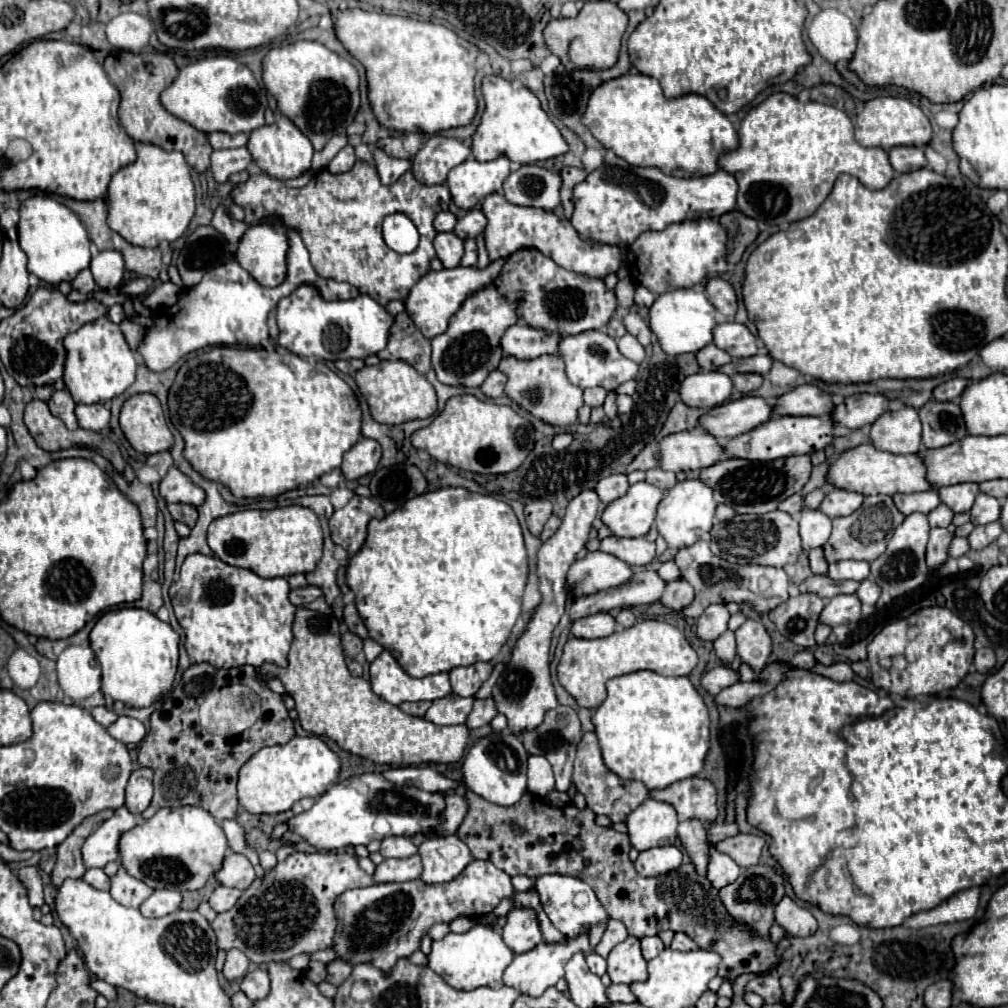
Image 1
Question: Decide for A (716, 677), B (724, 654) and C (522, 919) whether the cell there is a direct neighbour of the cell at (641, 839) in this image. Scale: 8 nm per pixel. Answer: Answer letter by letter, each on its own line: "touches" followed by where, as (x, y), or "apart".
A: apart
B: apart
C: apart

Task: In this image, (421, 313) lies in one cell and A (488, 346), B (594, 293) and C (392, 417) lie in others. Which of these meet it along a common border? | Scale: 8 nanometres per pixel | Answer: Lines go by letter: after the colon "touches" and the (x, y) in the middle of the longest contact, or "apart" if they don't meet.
A: touches (458, 310)
B: touches (500, 271)
C: apart

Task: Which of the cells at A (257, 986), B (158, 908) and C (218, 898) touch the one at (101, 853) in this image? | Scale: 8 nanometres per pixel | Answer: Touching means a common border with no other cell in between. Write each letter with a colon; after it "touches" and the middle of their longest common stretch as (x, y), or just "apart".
A: apart
B: apart
C: apart

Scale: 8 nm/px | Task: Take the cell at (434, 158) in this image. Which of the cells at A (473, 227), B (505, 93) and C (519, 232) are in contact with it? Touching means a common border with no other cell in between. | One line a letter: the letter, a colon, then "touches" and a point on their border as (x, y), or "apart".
A: apart
B: touches (470, 149)
C: apart

